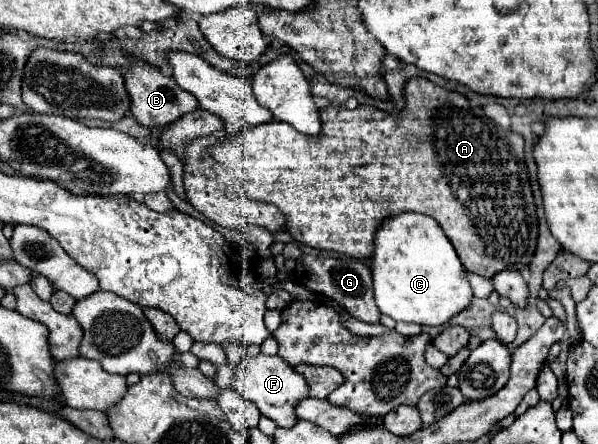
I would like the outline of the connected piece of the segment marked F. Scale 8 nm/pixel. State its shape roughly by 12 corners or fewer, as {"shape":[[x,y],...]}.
{"shape":[[245,356],[233,388],[279,426],[307,384],[279,356]]}

